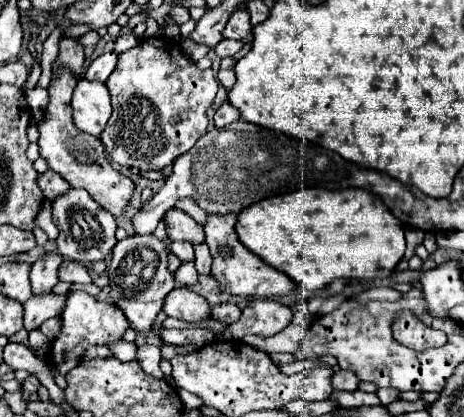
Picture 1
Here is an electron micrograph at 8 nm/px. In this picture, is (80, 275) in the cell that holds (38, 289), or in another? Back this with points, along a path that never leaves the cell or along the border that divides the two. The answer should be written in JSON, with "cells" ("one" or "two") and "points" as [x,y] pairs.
{"cells":"two","points":[[59,281],[58,270],[64,259]]}

